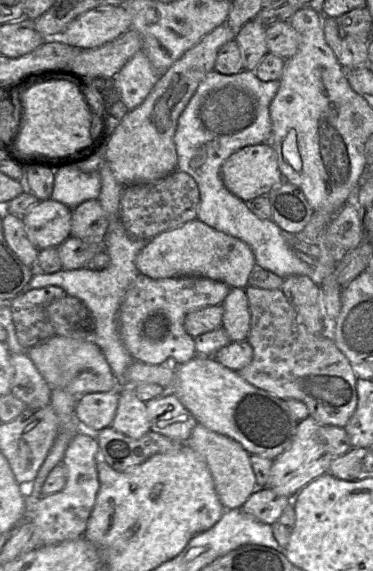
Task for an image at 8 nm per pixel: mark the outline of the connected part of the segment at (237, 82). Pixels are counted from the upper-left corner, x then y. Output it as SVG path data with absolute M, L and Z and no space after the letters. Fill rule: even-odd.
M215 70L209 72L178 119L173 138L177 171L187 173L198 186L200 202L197 220L246 243L254 254L256 267L281 278L293 275L312 277L314 266L301 261L292 252L284 236L286 231L272 220L260 219L254 215L246 202L225 187L220 174L224 161L236 151L271 141L269 107L279 86L280 80L264 82L256 76L255 71L243 70L232 75L224 75Z

